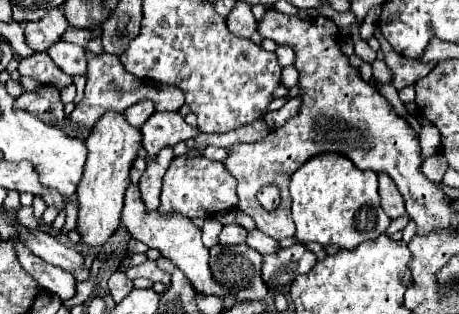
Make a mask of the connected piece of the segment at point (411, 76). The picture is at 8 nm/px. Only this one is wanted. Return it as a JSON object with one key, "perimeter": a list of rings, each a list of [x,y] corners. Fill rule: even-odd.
{"perimeter":[[[376,26],[374,36],[380,42],[380,48],[384,52],[384,60],[390,66],[390,70],[394,72],[394,80],[392,84],[396,86],[396,90],[402,90],[404,86],[412,86],[416,84],[416,80],[424,78],[426,74],[430,74],[436,68],[436,62],[420,62],[420,60],[408,60],[400,54],[394,52],[394,48],[388,44],[388,40],[382,36],[380,28]]]}

